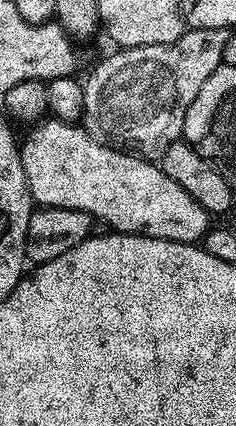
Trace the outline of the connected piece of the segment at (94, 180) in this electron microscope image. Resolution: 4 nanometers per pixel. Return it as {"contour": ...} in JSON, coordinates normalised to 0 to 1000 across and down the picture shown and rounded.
{"contour":[[[195,277],[136,308],[81,352],[144,479],[335,491],[398,514],[453,519],[496,547],[619,552],[746,570],[864,563],[894,531],[886,498],[775,434],[742,434],[661,380],[419,336],[356,296],[271,289],[258,279]]]}

